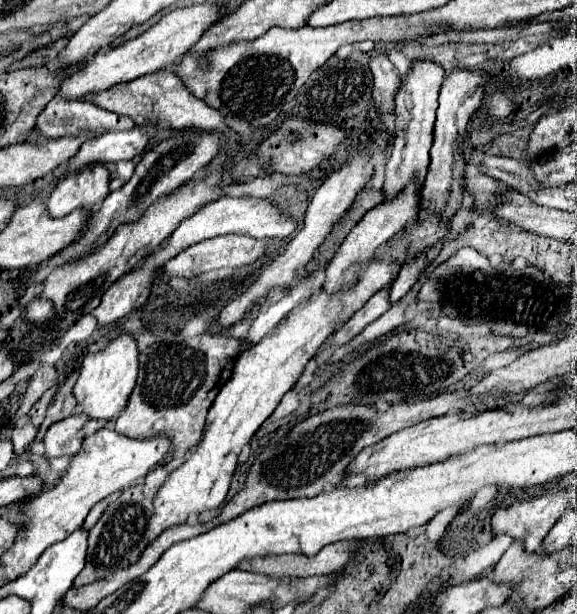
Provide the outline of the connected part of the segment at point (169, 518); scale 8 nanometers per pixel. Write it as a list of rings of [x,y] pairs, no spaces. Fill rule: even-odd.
[[[428,216],[424,222],[416,224],[416,228],[408,230],[404,238],[394,238],[392,244],[380,248],[376,256],[368,262],[368,266],[360,272],[356,286],[334,296],[320,292],[314,300],[304,302],[296,312],[292,312],[288,322],[280,326],[278,332],[244,350],[238,362],[234,364],[230,380],[222,386],[208,412],[208,424],[202,440],[194,448],[190,448],[182,458],[172,458],[168,464],[162,464],[152,470],[144,478],[144,482],[138,482],[136,486],[124,490],[102,512],[96,526],[88,532],[86,566],[74,578],[74,588],[98,582],[118,570],[132,566],[144,552],[144,546],[148,546],[152,538],[156,540],[166,528],[184,524],[192,514],[198,516],[206,510],[218,508],[228,494],[230,480],[236,470],[242,448],[250,442],[260,424],[270,418],[270,414],[280,404],[282,396],[296,384],[304,366],[324,344],[324,340],[340,324],[344,324],[350,314],[354,314],[354,310],[362,308],[362,304],[378,288],[382,288],[382,284],[388,284],[398,274],[406,258],[434,246],[440,238],[448,238],[448,234],[448,220]]]

